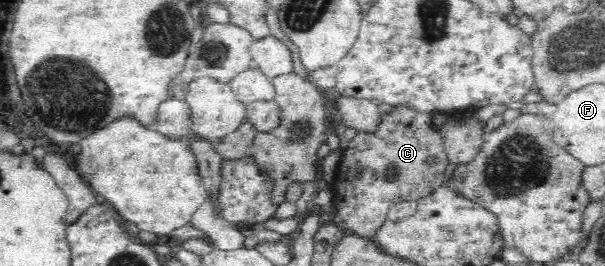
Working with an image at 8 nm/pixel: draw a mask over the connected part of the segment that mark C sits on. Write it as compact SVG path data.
M405 103L397 104L391 112L381 113L380 121L374 131L357 131L355 137L349 139L347 148L339 160L331 187L334 192L333 208L336 220L348 233L371 238L379 225L387 220L386 216L392 205L403 204L403 200L418 201L445 184L447 157L439 127L436 127L435 123L431 124L429 114L429 111L419 111Z

